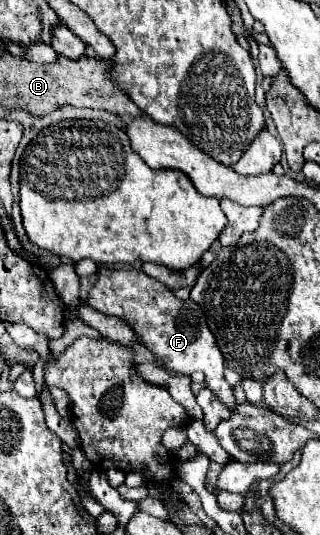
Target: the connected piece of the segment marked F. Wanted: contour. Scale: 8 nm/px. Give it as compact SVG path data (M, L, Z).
M99 270L99 278L93 284L87 304L101 314L115 314L119 318L125 318L143 344L163 360L169 372L173 374L191 374L193 370L201 370L207 378L207 388L217 396L217 400L227 406L231 412L237 412L237 398L233 386L225 382L223 370L225 360L219 352L219 346L215 344L215 336L207 326L207 318L203 308L189 300L175 298L165 284L159 284L159 280L147 276L141 270Z

